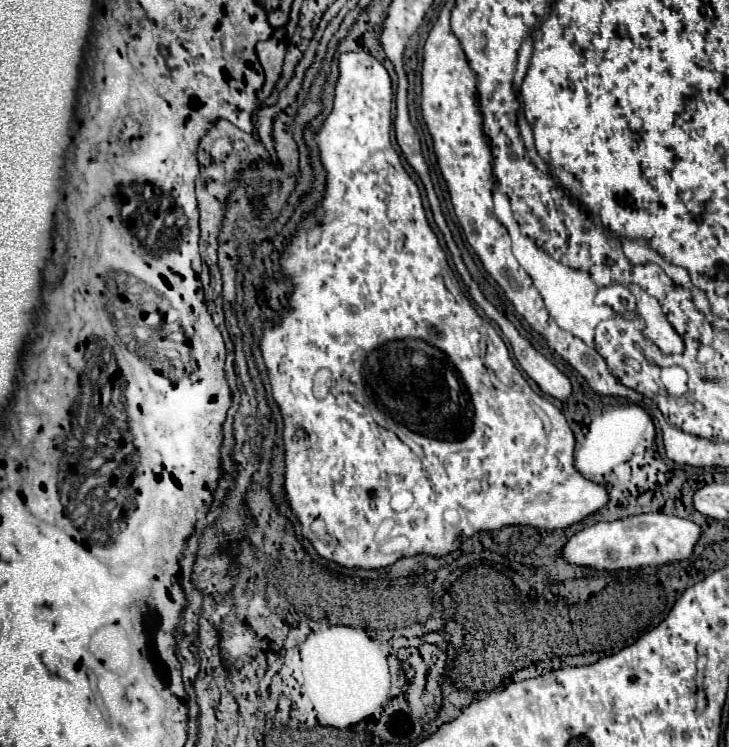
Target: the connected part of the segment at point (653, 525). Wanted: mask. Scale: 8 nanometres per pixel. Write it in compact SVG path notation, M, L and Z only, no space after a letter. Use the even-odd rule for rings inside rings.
M662 513L634 515L618 521L602 521L572 535L562 547L560 557L570 565L594 571L628 571L636 567L662 567L688 559L702 537L702 527L690 519L670 517Z

